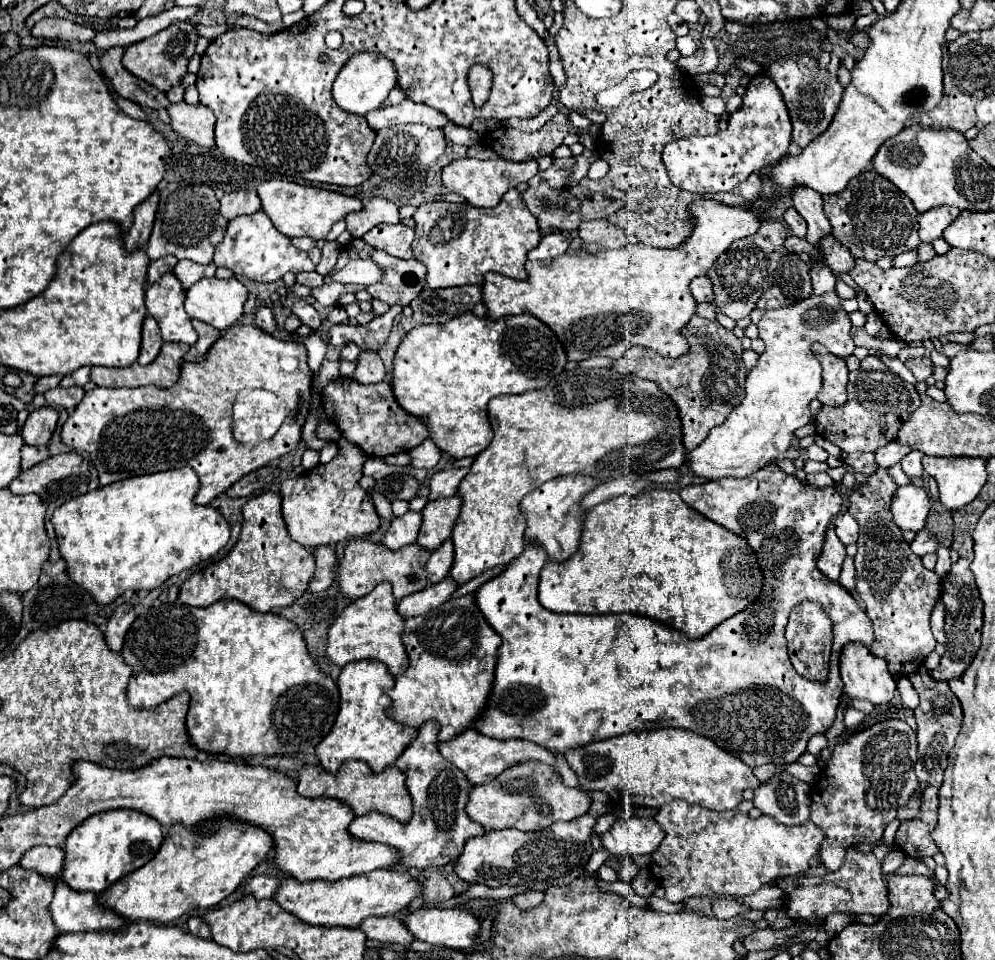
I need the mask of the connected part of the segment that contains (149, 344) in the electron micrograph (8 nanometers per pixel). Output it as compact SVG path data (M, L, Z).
M147 316L145 324L143 324L143 342L141 342L141 354L139 354L137 362L141 366L151 364L157 358L161 346L163 346L163 338L159 336L159 326L155 324L153 316Z

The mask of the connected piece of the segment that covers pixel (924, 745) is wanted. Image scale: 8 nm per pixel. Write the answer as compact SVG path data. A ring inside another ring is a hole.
M923 666L911 672L911 676L907 678L921 698L919 706L913 712L917 720L917 742L919 742L919 760L915 764L915 774L927 786L933 784L939 788L943 782L943 772L947 768L947 754L955 746L955 738L961 728L961 718L963 718L961 704L957 696L949 690L949 684L933 680L933 676Z

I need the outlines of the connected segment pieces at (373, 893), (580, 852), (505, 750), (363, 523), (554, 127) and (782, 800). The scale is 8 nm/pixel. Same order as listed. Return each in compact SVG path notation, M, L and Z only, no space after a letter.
M371 870L365 874L355 874L337 882L325 882L325 880L311 880L311 882L299 882L291 876L283 878L279 882L279 888L275 890L273 900L281 904L281 908L299 920L311 924L311 926L345 926L345 928L357 928L361 920L369 916L395 916L399 910L407 908L415 898L421 898L421 886L417 880L413 880L405 870Z
M589 814L571 822L555 822L551 830L521 832L515 828L491 830L479 838L469 838L463 854L455 862L455 872L465 882L481 882L487 886L525 886L529 890L545 892L551 886L569 884L579 878L593 852L591 834L595 818Z
M475 728L465 730L463 734L455 736L449 742L439 742L439 752L449 762L453 762L459 770L463 770L471 784L491 782L495 776L499 776L507 768L511 768L515 764L521 764L521 762L533 760L533 762L543 762L543 764L549 764L549 766L553 766L553 762L555 762L553 754L549 750L545 750L545 748L533 744L533 742L527 742L527 740L495 740L495 738L483 736Z
M343 434L339 436L339 448L339 454L329 464L319 464L297 478L281 482L283 518L287 530L295 542L309 550L367 536L381 524L371 496L357 486L359 478L363 476L361 470L367 454L359 446L351 444Z
M559 112L539 132L527 134L515 128L499 126L497 130L485 134L483 144L505 160L525 162L527 158L549 156L557 146L563 144L567 134L579 134L579 130L569 124L567 114Z
M787 770L763 782L753 796L755 808L781 824L801 824L809 820L809 786Z

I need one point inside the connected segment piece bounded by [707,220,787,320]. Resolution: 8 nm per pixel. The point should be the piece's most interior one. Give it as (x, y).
(740, 276)

